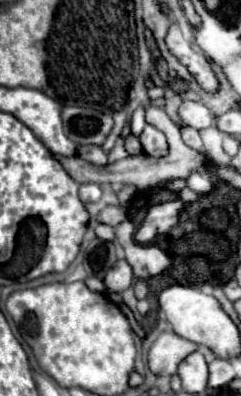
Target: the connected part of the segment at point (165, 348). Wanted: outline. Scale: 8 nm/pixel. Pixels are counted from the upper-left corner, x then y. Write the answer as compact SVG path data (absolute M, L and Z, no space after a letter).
M165 331L149 349L149 369L155 375L173 375L179 363L195 349L199 349L199 345L193 341Z

